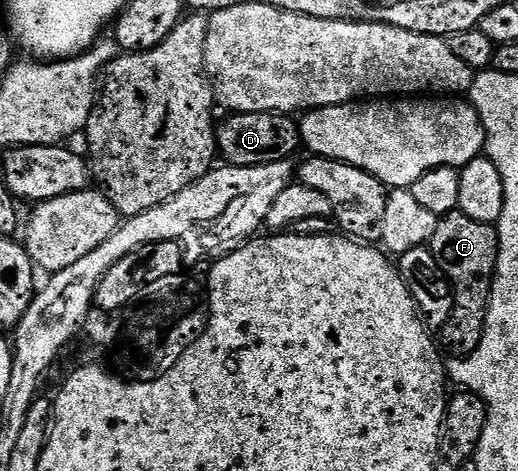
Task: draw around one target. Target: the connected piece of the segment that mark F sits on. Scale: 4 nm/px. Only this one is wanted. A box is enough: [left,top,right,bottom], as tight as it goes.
[430,210,500,352]

